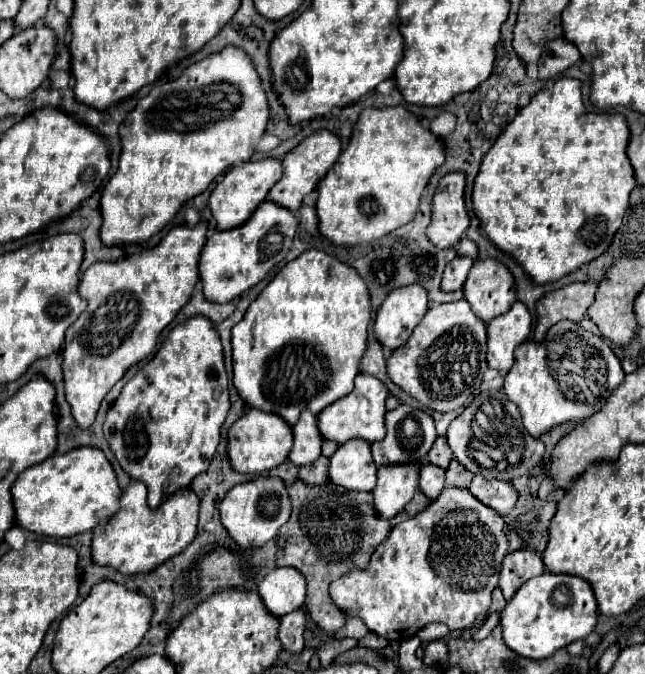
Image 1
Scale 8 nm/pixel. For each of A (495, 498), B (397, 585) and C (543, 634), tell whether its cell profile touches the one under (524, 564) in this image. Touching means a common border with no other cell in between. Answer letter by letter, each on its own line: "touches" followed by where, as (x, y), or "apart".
A: apart
B: touches (501, 567)
C: touches (526, 582)

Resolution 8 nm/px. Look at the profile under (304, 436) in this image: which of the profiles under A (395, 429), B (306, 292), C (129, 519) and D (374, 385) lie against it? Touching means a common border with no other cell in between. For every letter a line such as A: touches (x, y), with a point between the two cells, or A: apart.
A: apart
B: touches (301, 413)
C: apart
D: touches (319, 429)

